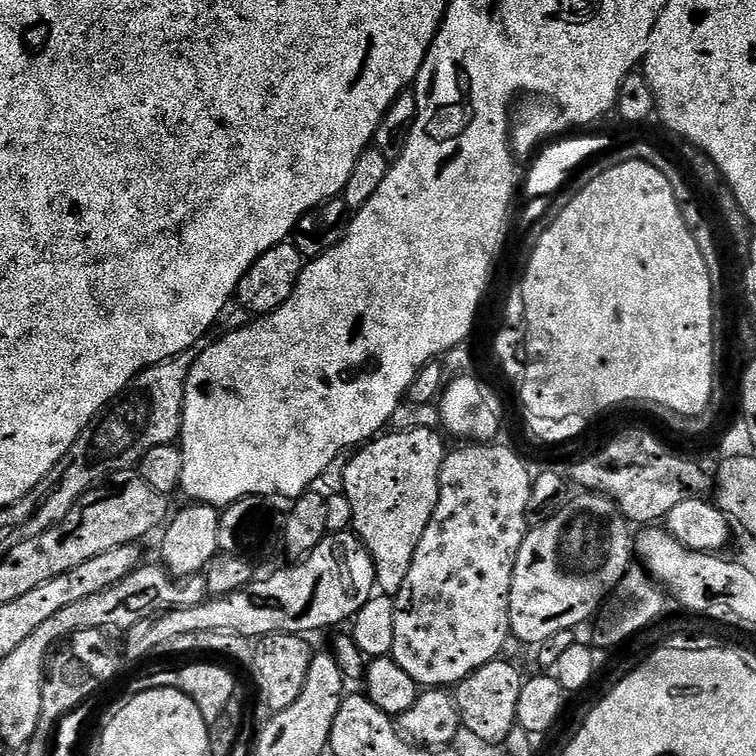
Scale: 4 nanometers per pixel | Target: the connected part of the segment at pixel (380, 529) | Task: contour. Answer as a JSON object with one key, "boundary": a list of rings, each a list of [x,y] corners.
{"boundary":[[[415,428],[405,432],[388,430],[363,445],[355,453],[357,456],[353,455],[342,469],[342,494],[352,507],[350,528],[364,543],[374,562],[376,588],[383,595],[395,598],[398,590],[402,590],[402,582],[406,582],[406,574],[410,574],[410,566],[414,562],[414,550],[418,550],[418,542],[422,542],[422,534],[426,534],[426,526],[430,526],[430,518],[438,506],[440,471],[446,455],[443,439],[445,437],[439,431],[431,428]]]}

